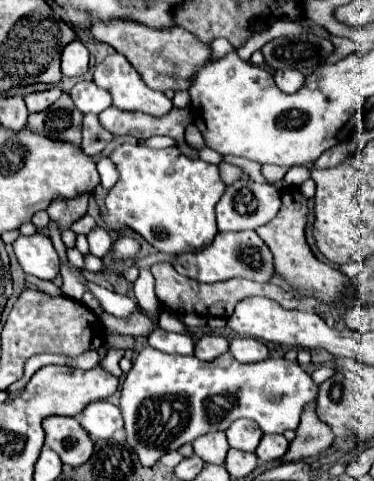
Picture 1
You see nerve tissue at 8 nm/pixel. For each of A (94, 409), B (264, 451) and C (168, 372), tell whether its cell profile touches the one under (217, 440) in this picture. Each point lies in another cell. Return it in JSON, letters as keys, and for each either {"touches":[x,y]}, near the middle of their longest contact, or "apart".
{"A":"apart","B":"apart","C":{"touches":[208,432]}}

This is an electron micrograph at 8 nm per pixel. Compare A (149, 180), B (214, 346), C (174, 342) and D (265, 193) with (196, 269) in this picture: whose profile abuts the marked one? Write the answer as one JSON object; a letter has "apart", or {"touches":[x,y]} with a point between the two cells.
{"A":{"touches":[196,250]},"B":"apart","C":"apart","D":{"touches":[237,231]}}

